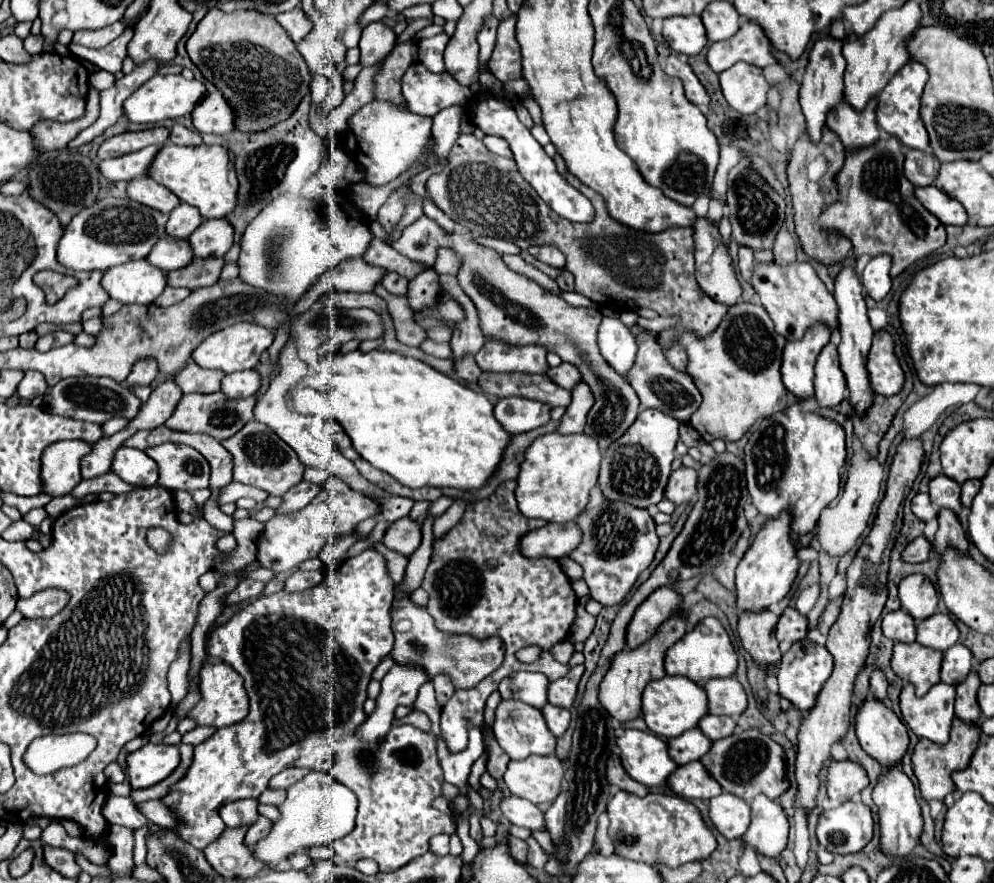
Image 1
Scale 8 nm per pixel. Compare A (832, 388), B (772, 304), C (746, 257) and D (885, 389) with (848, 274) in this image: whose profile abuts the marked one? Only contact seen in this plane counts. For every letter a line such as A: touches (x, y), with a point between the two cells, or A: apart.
A: touches (842, 371)
B: touches (837, 309)
C: apart
D: touches (866, 363)

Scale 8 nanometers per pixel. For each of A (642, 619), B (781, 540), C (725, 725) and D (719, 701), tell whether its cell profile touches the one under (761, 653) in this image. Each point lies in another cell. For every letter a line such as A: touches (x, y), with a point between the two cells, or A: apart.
A: apart
B: touches (753, 612)
C: apart
D: apart

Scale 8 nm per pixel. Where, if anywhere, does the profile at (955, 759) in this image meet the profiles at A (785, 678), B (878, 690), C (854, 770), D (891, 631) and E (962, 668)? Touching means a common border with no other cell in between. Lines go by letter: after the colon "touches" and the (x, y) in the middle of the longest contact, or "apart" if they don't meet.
A: apart
B: apart
C: apart
D: apart
E: apart

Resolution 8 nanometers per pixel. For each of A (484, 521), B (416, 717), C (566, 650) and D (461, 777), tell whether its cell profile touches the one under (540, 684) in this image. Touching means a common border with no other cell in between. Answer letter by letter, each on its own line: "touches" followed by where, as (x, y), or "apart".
A: touches (523, 670)
B: apart
C: apart
D: apart

